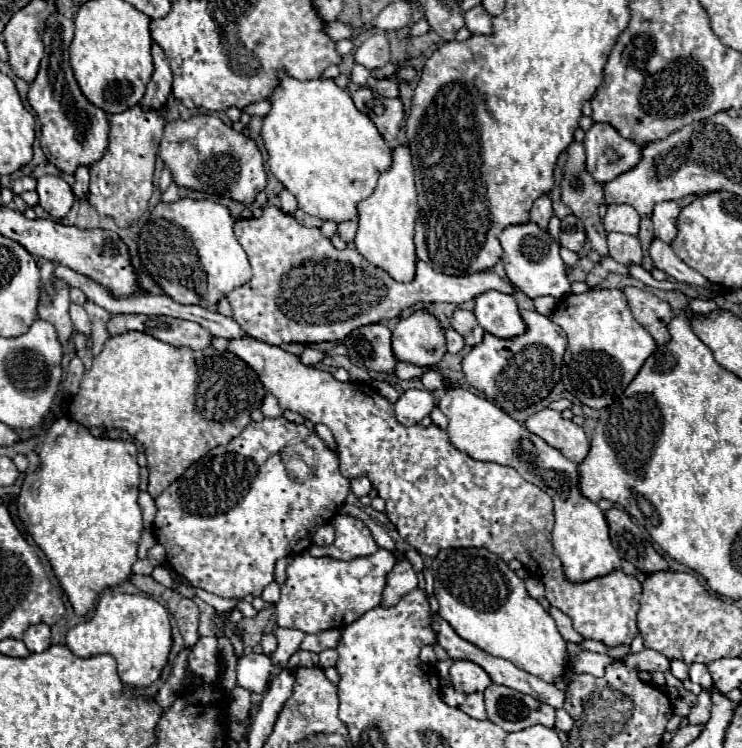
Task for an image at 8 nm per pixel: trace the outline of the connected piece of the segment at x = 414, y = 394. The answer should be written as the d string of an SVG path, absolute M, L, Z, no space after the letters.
M426 388L406 390L394 406L396 406L398 422L404 426L412 426L432 412L432 408L436 406L436 396L432 390L426 390Z

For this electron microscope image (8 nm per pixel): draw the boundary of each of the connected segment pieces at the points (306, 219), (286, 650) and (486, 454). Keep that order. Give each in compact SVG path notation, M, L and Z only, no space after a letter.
M300 208L294 212L294 218L296 218L302 226L316 226L316 228L320 228L320 226L324 224L324 220L320 220L320 218L316 218L316 216L310 216L310 214L302 212Z
M274 628L274 634L278 638L278 648L272 654L272 658L276 662L280 662L282 666L286 666L288 660L290 660L290 656L300 650L300 642L304 638L304 632L290 630L290 628Z
M448 388L448 392L438 402L438 408L448 416L448 436L460 452L466 452L474 460L512 466L524 480L536 484L540 490L552 496L556 516L552 544L570 582L586 582L620 568L622 559L610 542L604 512L596 502L582 496L578 488L580 472L576 462L564 458L560 450L546 444L540 436L528 432L500 406L470 390Z

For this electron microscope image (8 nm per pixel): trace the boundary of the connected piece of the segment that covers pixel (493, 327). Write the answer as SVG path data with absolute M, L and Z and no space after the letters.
M488 290L476 298L474 308L478 324L498 336L498 338L512 338L524 332L524 322L520 318L516 300L510 294Z

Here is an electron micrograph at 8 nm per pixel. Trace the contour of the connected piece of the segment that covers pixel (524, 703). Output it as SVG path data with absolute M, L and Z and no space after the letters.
M490 684L484 692L488 720L506 732L518 732L534 724L554 728L554 708L518 690Z

